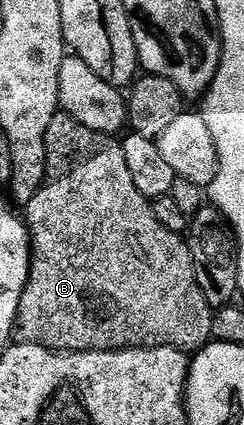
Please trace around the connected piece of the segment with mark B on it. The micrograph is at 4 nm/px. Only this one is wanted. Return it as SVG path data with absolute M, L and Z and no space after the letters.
M60 111L49 122L49 134L45 134L45 150L47 151L47 176L43 180L42 190L35 195L33 202L26 205L25 223L31 233L31 274L21 296L17 332L26 343L40 344L52 348L54 352L116 352L122 348L181 348L188 354L194 354L200 348L207 347L212 339L213 318L215 312L201 286L198 285L194 268L194 258L188 241L171 228L166 228L154 212L152 201L145 199L141 190L137 190L133 182L133 174L129 174L129 166L125 162L125 150L122 143L114 136L107 136L97 130L89 130L89 126L81 126L77 118Z

